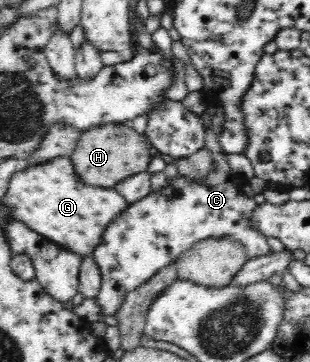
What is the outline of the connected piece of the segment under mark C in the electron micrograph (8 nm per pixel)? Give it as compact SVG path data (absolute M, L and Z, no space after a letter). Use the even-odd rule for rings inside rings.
M223 151L221 154L211 155L212 165L207 175L191 178L188 175L180 174L175 181L169 181L165 189L161 189L157 193L153 191L144 199L128 204L126 209L123 209L121 214L107 225L101 244L91 253L92 258L100 267L102 277L101 289L95 299L102 309L102 317L113 316L127 293L149 281L160 269L176 263L183 254L189 252L195 244L201 241L235 241L245 250L244 255L247 257L247 261L275 253L271 251L271 247L267 243L267 235L263 234L263 231L259 230L255 224L255 211L259 209L259 205L253 201L253 198L245 197L243 179L227 165L225 154Z

